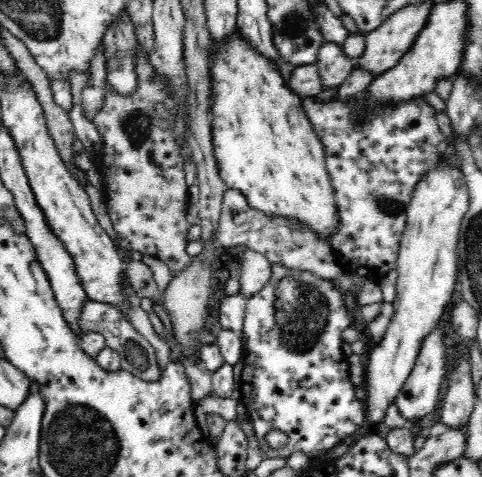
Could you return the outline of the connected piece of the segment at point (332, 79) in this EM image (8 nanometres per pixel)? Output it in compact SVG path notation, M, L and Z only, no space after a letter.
M328 41L320 47L315 65L319 68L323 90L340 86L355 68L354 60L346 56L342 46Z

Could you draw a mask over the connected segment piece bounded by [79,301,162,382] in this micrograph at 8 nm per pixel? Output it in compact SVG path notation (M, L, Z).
M88 301L84 305L80 315L80 326L83 332L94 330L105 336L106 345L119 353L120 369L130 372L136 377L152 382L160 380L162 370L156 358L156 350L136 327L126 318L124 311L115 303Z

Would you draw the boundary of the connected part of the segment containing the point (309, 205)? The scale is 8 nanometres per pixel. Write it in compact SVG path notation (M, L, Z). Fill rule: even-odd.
M234 28L234 32L222 40L210 37L205 54L208 58L213 151L227 188L239 188L250 206L262 210L264 214L298 219L328 240L329 234L337 228L337 209L325 167L323 141L315 133L303 107L302 96L289 87L278 60L260 52L240 28Z

